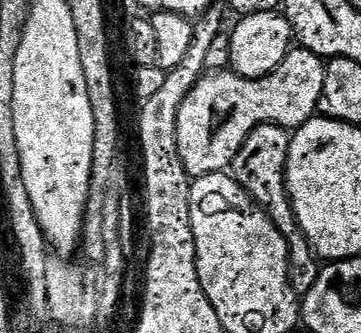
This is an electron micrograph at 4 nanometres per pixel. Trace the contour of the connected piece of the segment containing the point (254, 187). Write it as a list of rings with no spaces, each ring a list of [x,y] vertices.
[[[272,123],[257,125],[257,129],[249,133],[245,145],[241,145],[237,157],[233,157],[229,174],[237,181],[237,185],[241,185],[251,194],[252,201],[267,214],[273,225],[277,225],[281,237],[285,237],[289,249],[289,281],[296,296],[302,297],[317,282],[321,260],[309,245],[297,221],[297,213],[293,213],[293,205],[287,192],[287,158],[291,136],[292,132],[286,127],[278,127]]]

